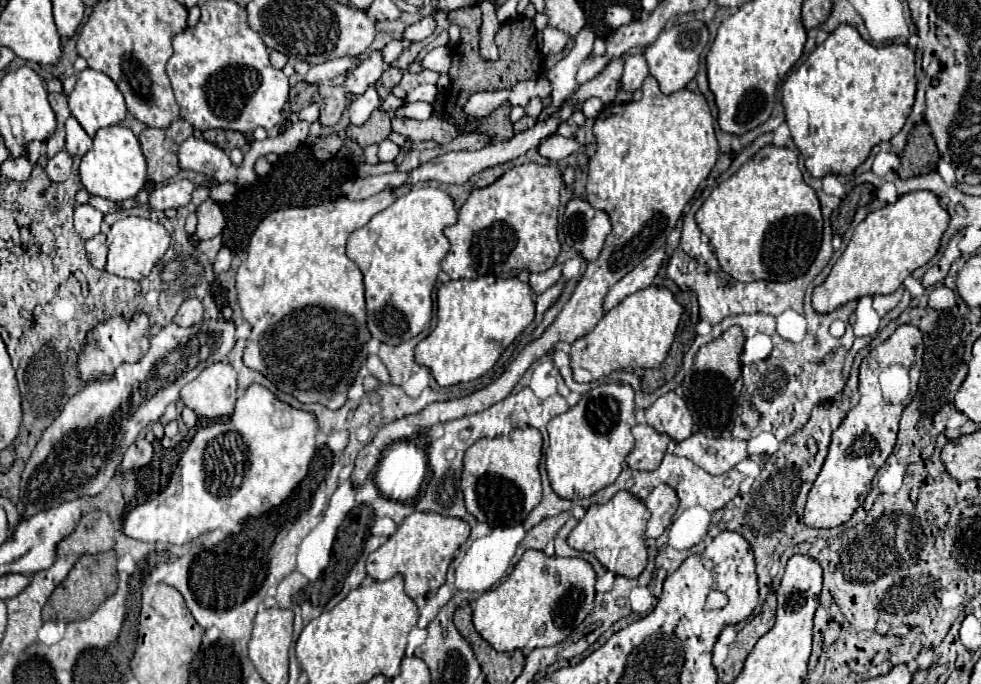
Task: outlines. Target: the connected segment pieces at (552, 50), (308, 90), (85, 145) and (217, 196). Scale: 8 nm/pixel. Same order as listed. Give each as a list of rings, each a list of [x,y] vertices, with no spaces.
[[[546,27],[544,31],[542,31],[542,35],[544,35],[544,41],[542,41],[542,53],[544,55],[556,55],[556,53],[560,53],[564,47],[566,47],[566,43],[568,43],[568,35],[566,33],[562,33],[562,31],[558,31],[558,29],[554,29],[554,27]]]
[[[300,81],[298,85],[294,85],[290,89],[290,109],[294,113],[298,113],[300,109],[304,109],[310,103],[322,103],[322,97],[318,93],[318,85],[310,85]]]
[[[68,117],[68,121],[66,121],[66,151],[70,155],[82,157],[90,149],[92,149],[92,139],[88,137],[88,133],[80,127],[80,123],[74,117]]]
[[[218,183],[210,189],[210,199],[218,201],[218,203],[224,203],[224,201],[232,201],[234,193],[236,193],[234,183]]]

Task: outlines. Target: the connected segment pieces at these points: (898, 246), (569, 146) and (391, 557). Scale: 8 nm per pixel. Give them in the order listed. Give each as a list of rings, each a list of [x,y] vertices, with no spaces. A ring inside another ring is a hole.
[[[932,191],[900,195],[896,203],[868,213],[856,227],[848,247],[834,263],[826,281],[814,289],[812,307],[818,313],[828,313],[864,295],[894,293],[914,269],[926,265],[936,255],[948,223],[950,215]]]
[[[554,133],[554,135],[550,135],[546,141],[542,141],[538,149],[540,149],[540,155],[542,155],[542,157],[552,159],[552,161],[560,161],[560,159],[568,157],[570,153],[574,153],[576,149],[580,149],[580,147],[582,147],[582,145],[576,143],[574,139],[566,139],[566,137]]]
[[[414,511],[408,515],[398,531],[388,537],[384,545],[368,555],[366,571],[376,581],[386,581],[396,573],[404,573],[406,593],[416,599],[418,595],[428,595],[436,591],[446,581],[446,571],[454,559],[456,549],[468,539],[470,525],[460,517],[444,517],[434,511]]]

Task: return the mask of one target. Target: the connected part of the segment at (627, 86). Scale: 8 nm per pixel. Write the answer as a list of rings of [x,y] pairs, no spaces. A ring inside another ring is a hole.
[[[642,53],[630,55],[624,61],[624,73],[622,73],[622,91],[616,97],[616,103],[628,103],[632,91],[642,87],[642,81],[648,77],[648,65]]]

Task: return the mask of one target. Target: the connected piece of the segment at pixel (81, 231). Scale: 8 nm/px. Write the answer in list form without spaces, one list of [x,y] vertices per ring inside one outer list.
[[[76,205],[74,207],[74,229],[86,241],[100,233],[104,213],[94,209],[92,205]]]

